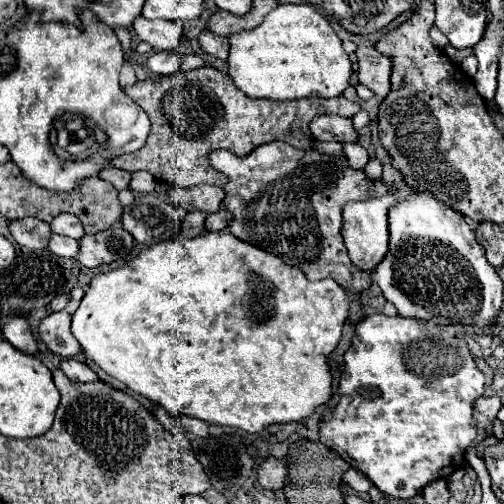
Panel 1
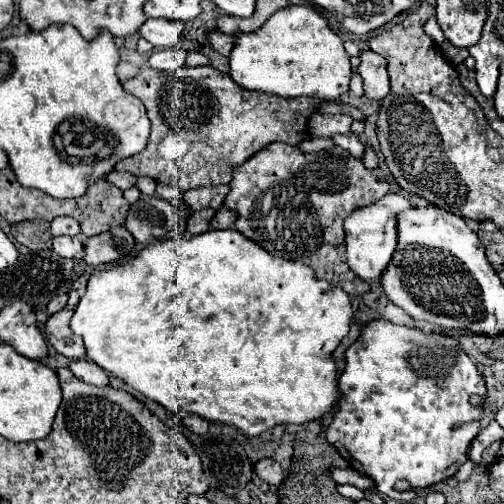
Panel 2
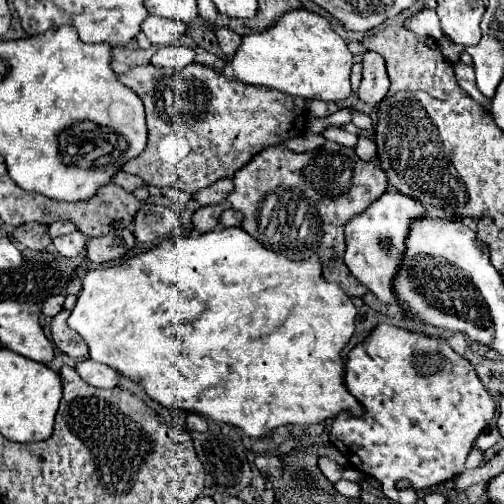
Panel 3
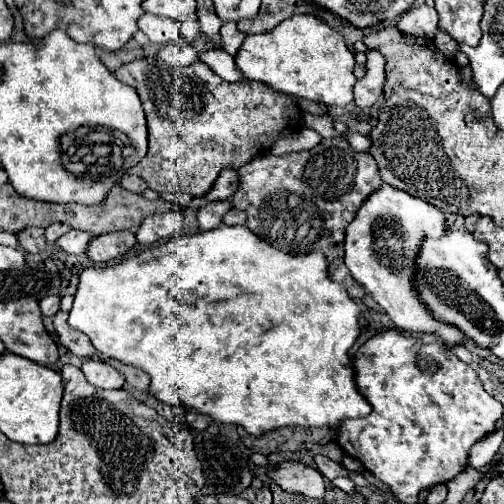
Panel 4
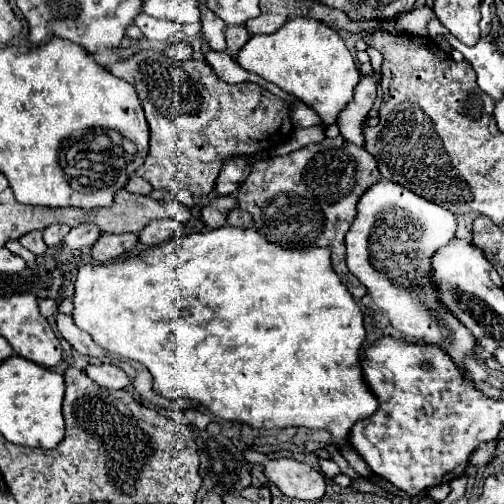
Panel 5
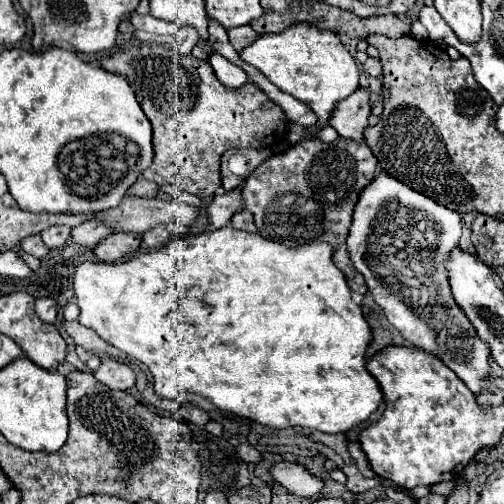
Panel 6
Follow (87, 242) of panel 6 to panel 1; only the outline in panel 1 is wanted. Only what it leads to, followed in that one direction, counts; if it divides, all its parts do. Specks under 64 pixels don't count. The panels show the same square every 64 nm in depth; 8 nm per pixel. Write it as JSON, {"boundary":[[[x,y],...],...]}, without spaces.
{"boundary":[[[52,234],[50,242],[48,242],[48,250],[56,256],[64,256],[64,258],[76,258],[78,254],[78,242],[60,234]]]}

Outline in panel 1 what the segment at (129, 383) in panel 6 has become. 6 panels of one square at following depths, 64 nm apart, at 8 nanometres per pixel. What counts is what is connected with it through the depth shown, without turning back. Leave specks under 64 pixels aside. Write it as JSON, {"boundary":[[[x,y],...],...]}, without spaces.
{"boundary":[[[64,358],[58,368],[60,368],[72,382],[94,382],[94,380],[98,380],[96,372],[94,372],[90,366],[86,366],[84,362],[76,360],[76,358]]]}

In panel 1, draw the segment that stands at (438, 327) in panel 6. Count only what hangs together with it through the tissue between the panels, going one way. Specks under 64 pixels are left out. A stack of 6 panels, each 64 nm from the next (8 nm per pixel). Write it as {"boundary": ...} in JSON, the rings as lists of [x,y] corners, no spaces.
{"boundary":[[[386,194],[382,198],[372,198],[364,202],[348,202],[342,208],[342,238],[348,248],[350,260],[362,270],[372,270],[384,258],[384,252],[388,250],[386,214],[392,204],[396,204],[396,198],[392,194]]]}

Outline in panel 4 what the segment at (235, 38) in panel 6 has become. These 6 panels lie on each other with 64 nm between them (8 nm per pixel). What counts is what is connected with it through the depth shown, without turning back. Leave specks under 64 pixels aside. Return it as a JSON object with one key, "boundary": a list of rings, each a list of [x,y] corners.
{"boundary":[[[226,22],[222,28],[220,28],[220,36],[222,36],[222,50],[226,50],[228,54],[236,54],[244,42],[244,34],[236,28],[236,24],[232,22]]]}

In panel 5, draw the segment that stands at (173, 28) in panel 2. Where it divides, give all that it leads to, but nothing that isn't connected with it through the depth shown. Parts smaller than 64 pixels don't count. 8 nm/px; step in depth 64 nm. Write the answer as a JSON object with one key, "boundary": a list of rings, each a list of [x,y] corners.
{"boundary":[[[140,14],[136,16],[134,24],[142,30],[142,34],[148,40],[174,40],[176,34],[180,32],[180,26],[172,20],[160,20],[160,18],[152,18],[148,14]]]}

